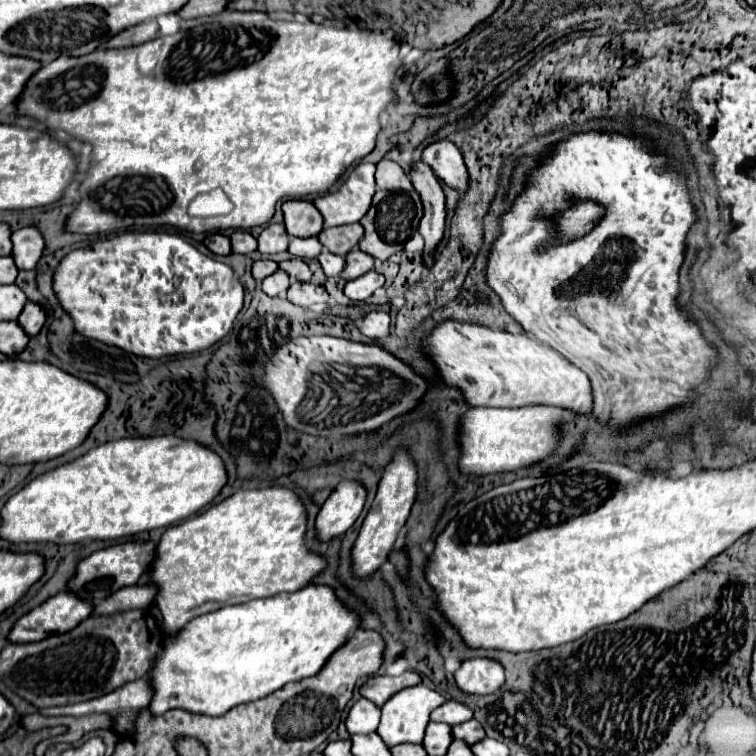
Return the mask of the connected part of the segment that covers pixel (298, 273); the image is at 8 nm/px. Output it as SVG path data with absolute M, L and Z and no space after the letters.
M291 259L291 261L281 261L279 263L279 269L287 271L291 279L297 279L297 281L309 281L311 279L311 271L307 267L305 261L299 261L299 259Z

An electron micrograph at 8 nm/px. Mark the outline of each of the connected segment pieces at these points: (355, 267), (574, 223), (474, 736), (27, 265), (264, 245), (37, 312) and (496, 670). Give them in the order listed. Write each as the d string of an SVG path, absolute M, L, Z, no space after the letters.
M353 249L345 257L345 269L343 269L341 277L345 281L351 281L351 279L357 279L357 277L365 275L371 269L373 269L373 257L363 253L361 249Z
M579 201L575 203L569 211L561 213L557 217L559 231L561 231L561 241L567 239L577 239L585 235L603 215L603 207L593 203L593 201Z
M471 719L471 721L465 721L465 723L461 723L461 725L455 725L455 727L453 727L453 737L465 741L467 745L475 745L475 743L479 743L481 739L485 739L485 731L483 731L483 727L479 725L479 721Z
M35 225L31 227L23 227L19 231L15 231L11 235L13 241L13 257L15 257L15 265L19 269L35 269L35 265L39 263L43 249L45 249L45 241L43 241L43 233L39 233L39 229L35 229Z
M269 225L257 237L257 251L261 253L281 253L289 245L289 235L285 225Z
M29 301L17 321L19 321L19 325L23 325L25 333L27 333L29 337L33 337L33 335L37 335L39 329L45 325L45 321L47 321L47 311L43 309L41 303Z
M467 659L455 671L455 681L461 691L471 695L495 693L505 683L505 669L495 659Z

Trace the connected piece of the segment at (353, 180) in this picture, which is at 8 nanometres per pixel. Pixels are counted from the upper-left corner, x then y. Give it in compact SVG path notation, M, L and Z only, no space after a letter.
M359 163L349 179L327 195L315 199L315 207L325 219L325 227L357 223L371 207L375 195L375 165Z

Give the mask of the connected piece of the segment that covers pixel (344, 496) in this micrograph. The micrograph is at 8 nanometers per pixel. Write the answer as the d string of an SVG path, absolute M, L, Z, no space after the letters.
M343 479L329 499L323 503L317 519L315 529L321 541L329 541L333 537L343 535L361 515L363 505L367 499L367 489L357 479Z

